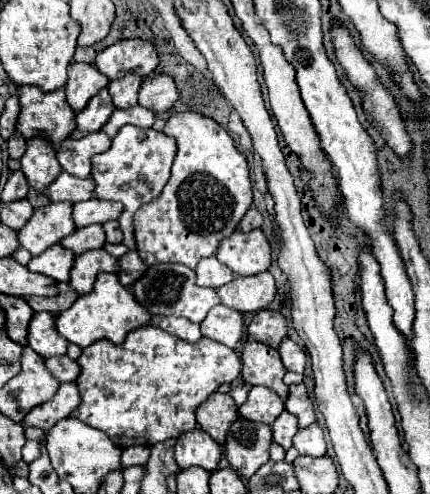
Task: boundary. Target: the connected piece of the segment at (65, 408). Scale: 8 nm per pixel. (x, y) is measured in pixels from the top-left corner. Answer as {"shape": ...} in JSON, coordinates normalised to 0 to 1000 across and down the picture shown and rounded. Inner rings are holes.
{"shape":[[[142,773],[128,802],[105,818],[72,826],[58,846],[53,862],[86,862],[95,870],[114,870],[128,854],[156,846],[170,826],[184,822],[184,789],[170,773]]]}

